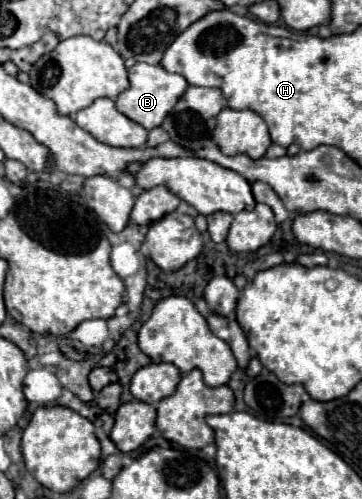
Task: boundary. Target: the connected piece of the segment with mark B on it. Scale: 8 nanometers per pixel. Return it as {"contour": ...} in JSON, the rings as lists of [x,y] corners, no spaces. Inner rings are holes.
{"contour":[[[136,63],[134,67],[128,69],[128,77],[130,89],[118,95],[116,109],[148,131],[162,125],[164,117],[172,111],[172,105],[176,105],[176,101],[184,95],[184,89],[188,89],[188,81],[184,81],[184,77],[180,77],[178,73],[168,73],[162,65]]]}

